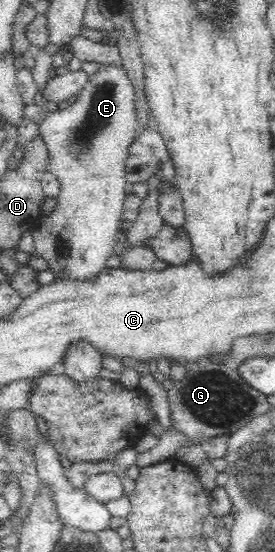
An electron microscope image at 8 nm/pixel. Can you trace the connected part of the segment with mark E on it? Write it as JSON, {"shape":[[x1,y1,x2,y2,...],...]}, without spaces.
{"shape":[[102,66,79,93,79,100,62,110,45,113,39,123,42,137,49,154,49,171,57,176,60,190,56,206,48,215,43,215,37,226,31,230,36,255,48,263,53,278,88,282,94,280,106,268,108,258,114,255,117,245,116,234,121,230,120,219,126,194,125,162,130,145,137,134,136,113,134,113,134,91,123,66]]}

